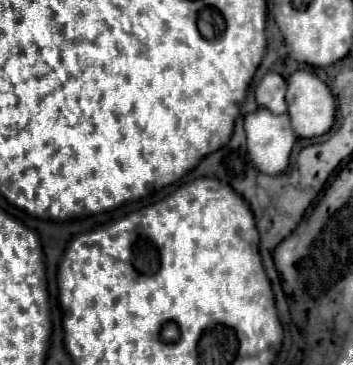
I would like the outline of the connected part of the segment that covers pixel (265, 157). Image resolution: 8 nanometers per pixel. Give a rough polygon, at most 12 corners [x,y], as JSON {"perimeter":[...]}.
{"perimeter":[[245,114],[249,160],[275,176],[297,136],[287,114]]}

